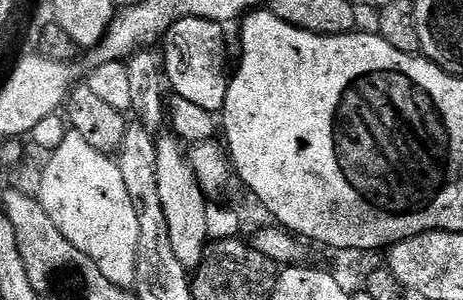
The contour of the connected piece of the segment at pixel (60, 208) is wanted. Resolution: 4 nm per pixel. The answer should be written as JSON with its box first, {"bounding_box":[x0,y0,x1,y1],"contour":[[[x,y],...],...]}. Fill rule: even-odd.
{"bounding_box":[39,132,137,264],"contour":[[[69,132],[65,140],[50,155],[47,167],[39,178],[39,202],[49,212],[49,220],[57,224],[59,231],[85,256],[89,256],[94,262],[108,264],[107,262],[127,262],[134,264],[137,260],[137,217],[133,210],[133,203],[129,200],[128,189],[122,180],[121,168],[114,157],[97,152],[84,139],[83,136]]]}

